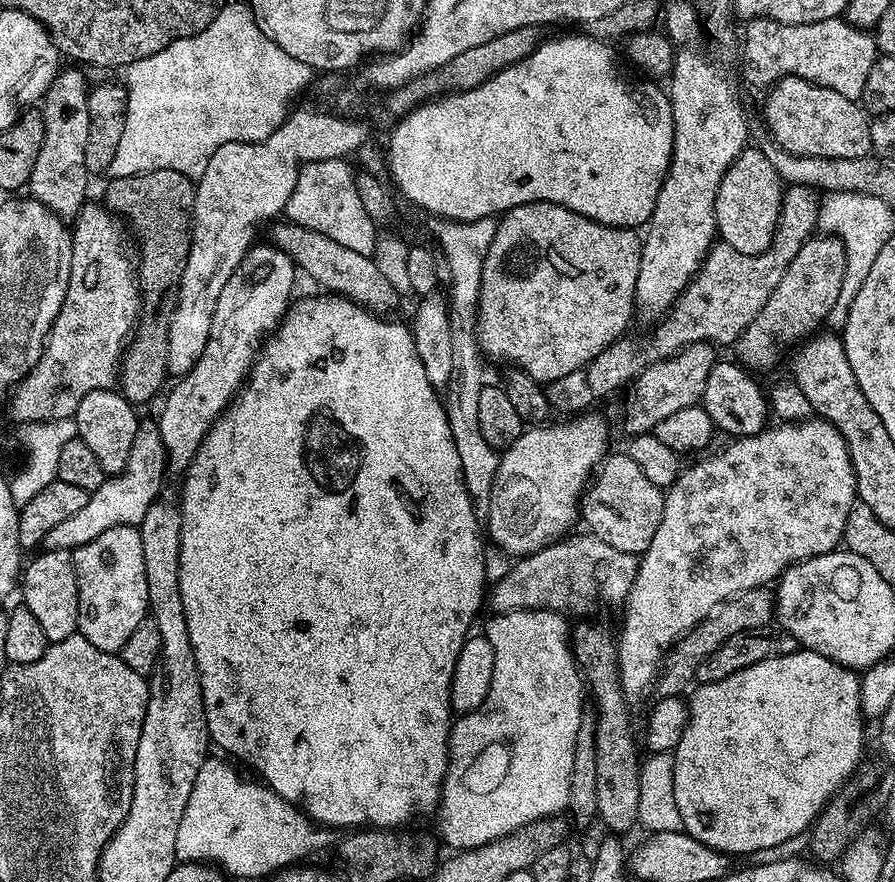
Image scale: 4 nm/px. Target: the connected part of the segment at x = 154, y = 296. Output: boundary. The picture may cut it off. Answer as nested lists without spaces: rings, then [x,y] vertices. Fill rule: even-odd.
[[[154,170],[144,172],[141,176],[118,176],[111,181],[112,185],[104,192],[103,203],[109,212],[115,212],[117,216],[126,221],[127,227],[132,228],[144,239],[144,257],[138,260],[138,283],[142,293],[142,308],[145,313],[156,312],[148,321],[145,319],[134,332],[134,339],[127,345],[126,351],[120,361],[118,369],[118,391],[125,396],[133,406],[148,404],[156,395],[161,395],[165,387],[164,376],[169,375],[168,370],[168,321],[167,311],[160,312],[164,308],[164,299],[168,302],[175,301],[178,295],[182,270],[188,261],[188,251],[192,241],[192,203],[196,197],[193,177],[186,174],[178,174],[178,170]]]

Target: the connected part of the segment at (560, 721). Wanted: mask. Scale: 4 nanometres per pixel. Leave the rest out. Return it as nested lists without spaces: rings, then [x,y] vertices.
[[[522,608],[513,612],[501,612],[491,618],[493,620],[489,622],[486,629],[490,646],[494,646],[494,678],[490,682],[490,690],[482,706],[475,708],[473,712],[463,713],[453,723],[452,733],[448,735],[448,769],[444,775],[444,783],[440,785],[438,817],[440,816],[440,832],[452,850],[477,848],[483,844],[489,844],[498,838],[509,836],[520,828],[525,828],[527,824],[559,817],[567,809],[570,798],[570,770],[574,770],[576,739],[580,729],[580,718],[585,711],[584,700],[580,697],[582,673],[576,663],[576,657],[572,654],[570,624],[563,620],[565,617],[561,613],[547,608]]]

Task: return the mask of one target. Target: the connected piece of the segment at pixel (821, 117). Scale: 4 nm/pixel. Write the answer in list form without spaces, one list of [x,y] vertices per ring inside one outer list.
[[[784,76],[771,85],[767,92],[768,97],[764,100],[764,120],[772,131],[771,139],[790,154],[814,158],[862,158],[872,152],[869,113],[857,101],[842,98],[838,90],[823,88],[797,76]]]

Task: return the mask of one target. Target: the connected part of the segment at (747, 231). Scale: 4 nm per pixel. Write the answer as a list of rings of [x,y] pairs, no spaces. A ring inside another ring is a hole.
[[[749,146],[744,148],[742,154],[733,162],[730,166],[730,170],[724,172],[722,182],[719,183],[718,195],[715,198],[715,222],[717,235],[719,239],[730,246],[734,247],[734,250],[740,254],[760,254],[764,253],[766,249],[772,244],[773,234],[776,232],[776,226],[779,223],[781,202],[783,200],[783,189],[784,184],[780,179],[779,172],[774,168],[774,164],[770,162],[769,158],[765,156],[764,151],[761,147],[755,148],[755,146]]]

